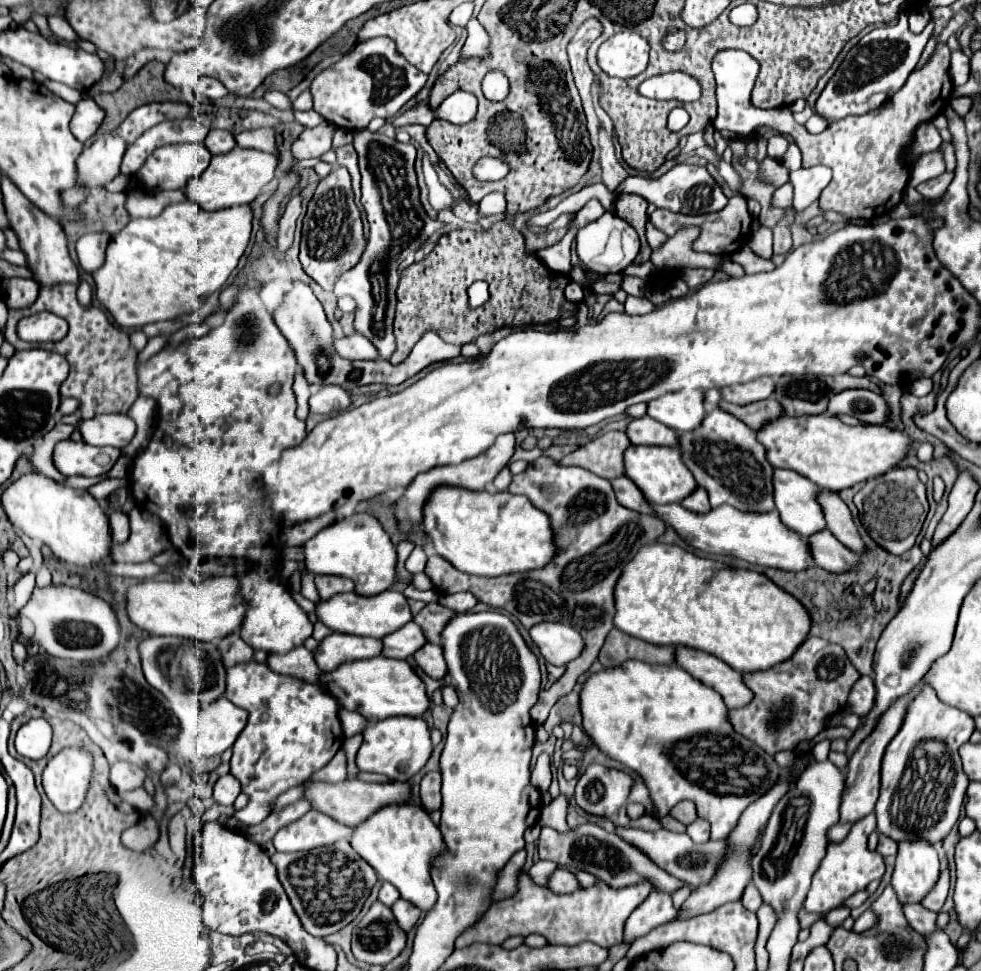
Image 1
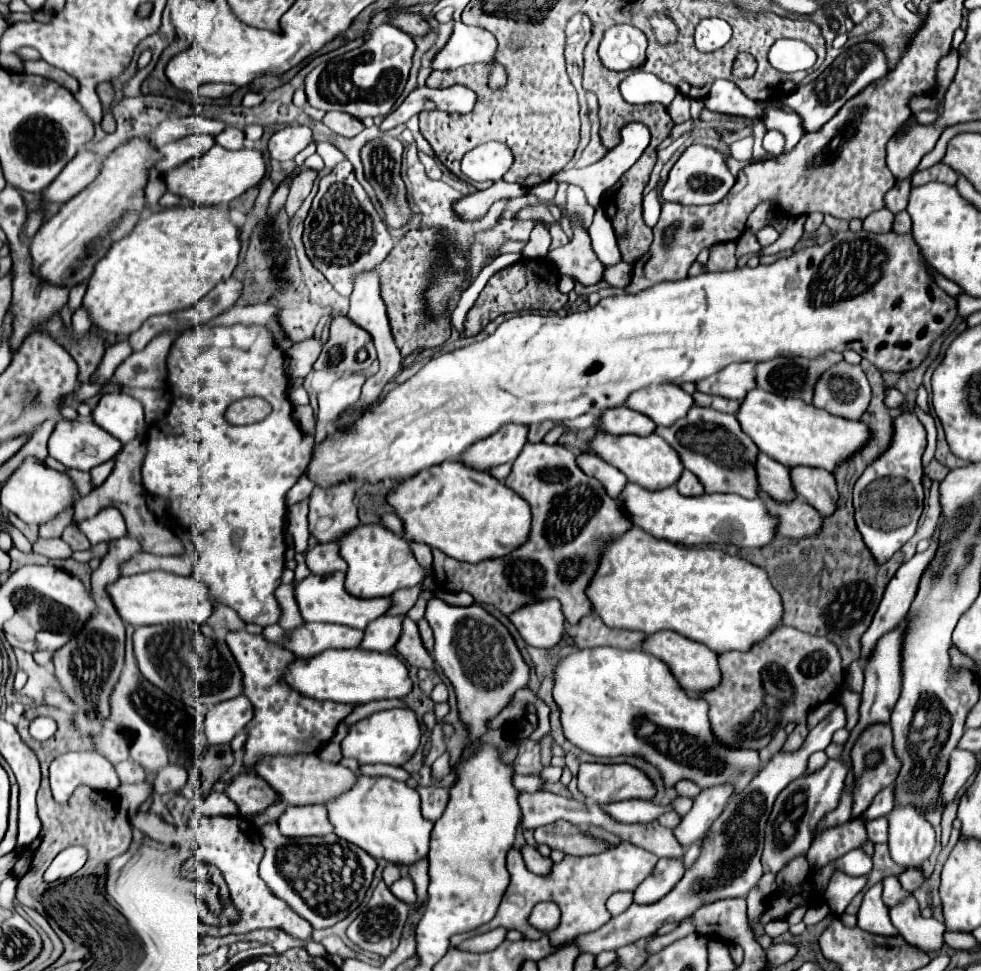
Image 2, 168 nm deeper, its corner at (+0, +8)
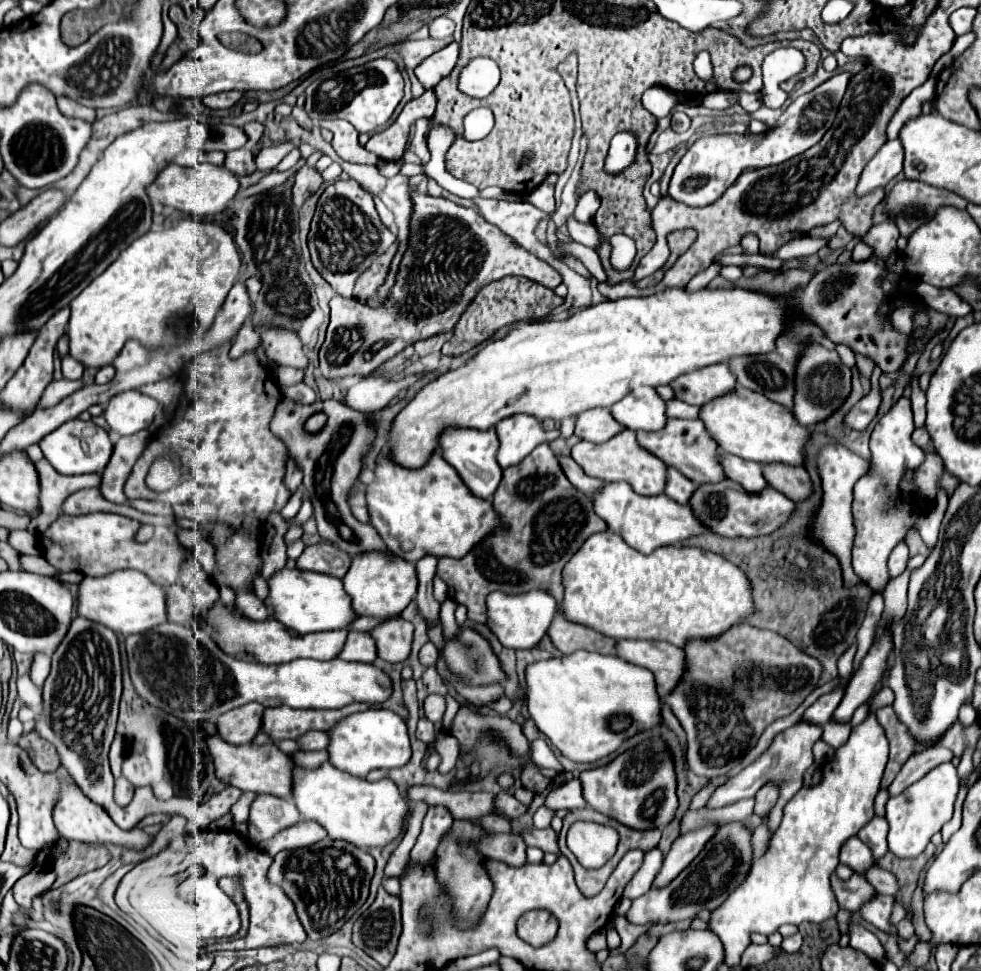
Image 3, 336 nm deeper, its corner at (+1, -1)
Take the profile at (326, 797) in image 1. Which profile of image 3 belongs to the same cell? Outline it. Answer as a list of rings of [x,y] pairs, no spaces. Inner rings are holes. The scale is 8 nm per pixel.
[[[210,735],[206,737],[206,745],[208,751],[214,759],[214,767],[216,767],[216,777],[232,787],[238,787],[240,791],[254,791],[258,795],[268,793],[268,795],[276,795],[276,797],[290,797],[290,781],[292,781],[292,759],[282,753],[276,745],[266,743],[266,745],[256,745],[256,743],[248,743],[248,745],[230,745],[226,741],[222,741],[218,735]]]

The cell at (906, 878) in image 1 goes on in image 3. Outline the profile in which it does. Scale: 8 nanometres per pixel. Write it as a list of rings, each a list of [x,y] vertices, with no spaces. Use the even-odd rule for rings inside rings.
[[[942,763],[934,767],[928,775],[920,781],[904,789],[900,795],[890,797],[886,803],[886,819],[890,823],[888,833],[888,847],[896,857],[918,857],[926,845],[930,843],[932,835],[942,829],[944,823],[952,819],[952,809],[958,793],[958,775],[952,763]]]

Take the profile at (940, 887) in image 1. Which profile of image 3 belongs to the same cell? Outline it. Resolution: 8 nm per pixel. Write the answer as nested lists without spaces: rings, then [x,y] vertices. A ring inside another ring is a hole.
[[[874,863],[870,869],[864,871],[866,881],[880,893],[888,893],[888,895],[898,895],[898,881],[892,873],[888,873],[886,869],[882,869],[878,863]]]

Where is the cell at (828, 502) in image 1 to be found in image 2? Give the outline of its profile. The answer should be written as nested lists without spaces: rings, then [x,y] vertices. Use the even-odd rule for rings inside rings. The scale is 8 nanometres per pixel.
[[[791,468],[793,488],[823,516],[833,516],[837,510],[837,480],[833,474],[819,468]]]

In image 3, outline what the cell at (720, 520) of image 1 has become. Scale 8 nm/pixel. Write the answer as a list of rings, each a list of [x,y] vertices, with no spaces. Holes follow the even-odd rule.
[[[624,481],[604,483],[598,491],[590,495],[590,499],[594,505],[594,513],[606,521],[608,529],[620,535],[630,547],[638,549],[640,553],[652,553],[652,549],[662,545],[680,545],[684,539],[706,531],[700,523],[696,523],[696,517],[692,509],[688,509],[688,505],[680,505],[668,495],[638,495]]]

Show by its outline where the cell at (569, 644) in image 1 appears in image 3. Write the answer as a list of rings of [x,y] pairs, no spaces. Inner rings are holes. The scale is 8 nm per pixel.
[[[492,591],[486,595],[486,611],[488,611],[486,625],[492,629],[492,633],[498,637],[498,641],[504,647],[532,649],[546,635],[548,625],[552,623],[552,617],[554,617],[554,605],[556,605],[556,599],[544,591],[528,591],[520,595]]]

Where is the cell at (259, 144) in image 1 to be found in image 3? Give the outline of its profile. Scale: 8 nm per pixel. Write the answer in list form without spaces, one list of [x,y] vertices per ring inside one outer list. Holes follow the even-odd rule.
[[[250,121],[244,125],[244,131],[248,133],[248,139],[250,139],[250,145],[256,145],[258,139],[262,137],[262,131],[264,131],[264,125],[260,125],[258,121]]]

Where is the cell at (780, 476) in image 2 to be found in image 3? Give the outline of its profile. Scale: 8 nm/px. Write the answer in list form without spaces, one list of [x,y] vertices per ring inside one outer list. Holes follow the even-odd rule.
[[[720,453],[720,467],[724,469],[724,475],[736,483],[740,483],[748,493],[758,493],[764,489],[768,483],[760,475],[760,463],[756,461],[746,461],[730,453]]]

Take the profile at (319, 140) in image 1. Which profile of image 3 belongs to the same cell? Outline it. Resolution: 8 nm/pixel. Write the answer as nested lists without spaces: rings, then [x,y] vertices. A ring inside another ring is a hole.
[[[280,143],[280,145],[272,145],[272,147],[266,147],[266,149],[262,149],[258,155],[256,155],[256,167],[260,169],[260,171],[272,171],[278,163],[280,163],[280,159],[286,155],[286,153],[290,153],[294,149],[294,145],[292,143]]]

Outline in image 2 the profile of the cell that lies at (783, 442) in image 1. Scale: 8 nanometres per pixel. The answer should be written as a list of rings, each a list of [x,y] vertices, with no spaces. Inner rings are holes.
[[[753,388],[753,392],[745,396],[741,412],[737,412],[737,420],[743,432],[751,436],[761,452],[789,468],[809,466],[835,472],[837,466],[853,458],[853,454],[861,452],[873,436],[869,426],[861,420],[829,416],[829,412],[815,408],[813,404],[771,396],[771,392],[761,392],[761,388]]]

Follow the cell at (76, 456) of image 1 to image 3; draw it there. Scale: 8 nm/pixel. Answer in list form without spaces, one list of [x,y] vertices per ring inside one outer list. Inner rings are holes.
[[[82,419],[66,421],[56,431],[48,433],[38,445],[44,457],[50,461],[50,465],[62,475],[102,473],[104,465],[108,463],[108,457],[112,455],[112,443],[108,439],[108,433],[102,427],[94,425],[92,421],[82,421]]]

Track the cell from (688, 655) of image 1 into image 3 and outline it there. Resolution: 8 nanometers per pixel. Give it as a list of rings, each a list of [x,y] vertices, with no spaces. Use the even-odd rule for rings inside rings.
[[[620,639],[616,643],[616,655],[632,665],[652,671],[656,691],[662,699],[676,687],[676,681],[684,671],[684,651],[662,641]]]

